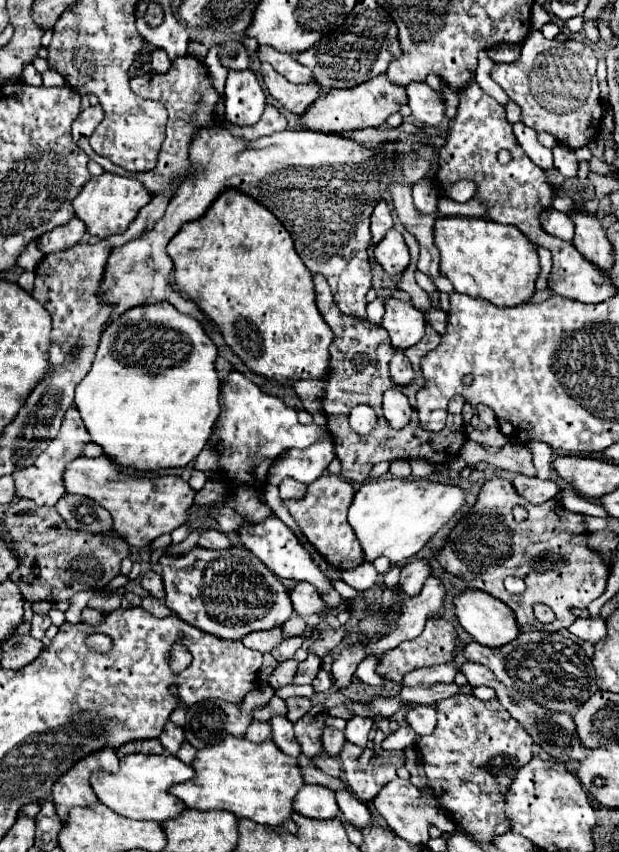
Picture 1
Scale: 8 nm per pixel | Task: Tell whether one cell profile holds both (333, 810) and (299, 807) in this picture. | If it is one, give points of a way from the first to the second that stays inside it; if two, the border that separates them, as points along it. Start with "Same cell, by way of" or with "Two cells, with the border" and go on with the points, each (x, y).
Same cell, by way of (316, 800)

